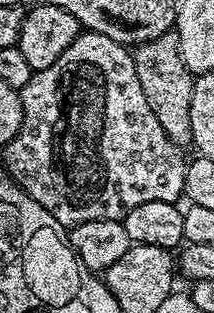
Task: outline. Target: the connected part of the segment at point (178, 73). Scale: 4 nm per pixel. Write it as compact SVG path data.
M170 32L150 42L142 42L132 51L135 72L139 76L139 84L143 88L143 96L147 96L147 104L151 104L151 112L155 112L155 120L159 120L163 132L179 148L192 143L191 136L191 92L194 75L189 73L187 64L183 64L183 56L179 48L179 36Z

